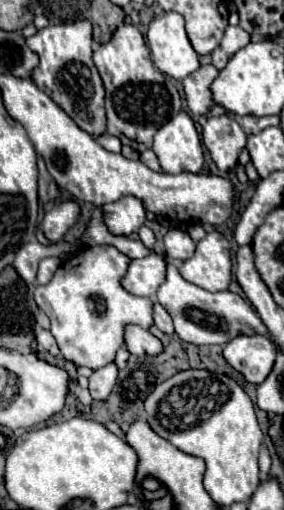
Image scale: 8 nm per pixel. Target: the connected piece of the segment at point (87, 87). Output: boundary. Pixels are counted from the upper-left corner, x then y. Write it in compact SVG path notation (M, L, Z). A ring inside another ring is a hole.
M75 21L71 25L49 25L35 37L27 39L29 47L39 53L41 63L33 71L33 83L47 93L81 129L89 135L99 137L105 133L105 87L101 75L91 61L91 23Z

